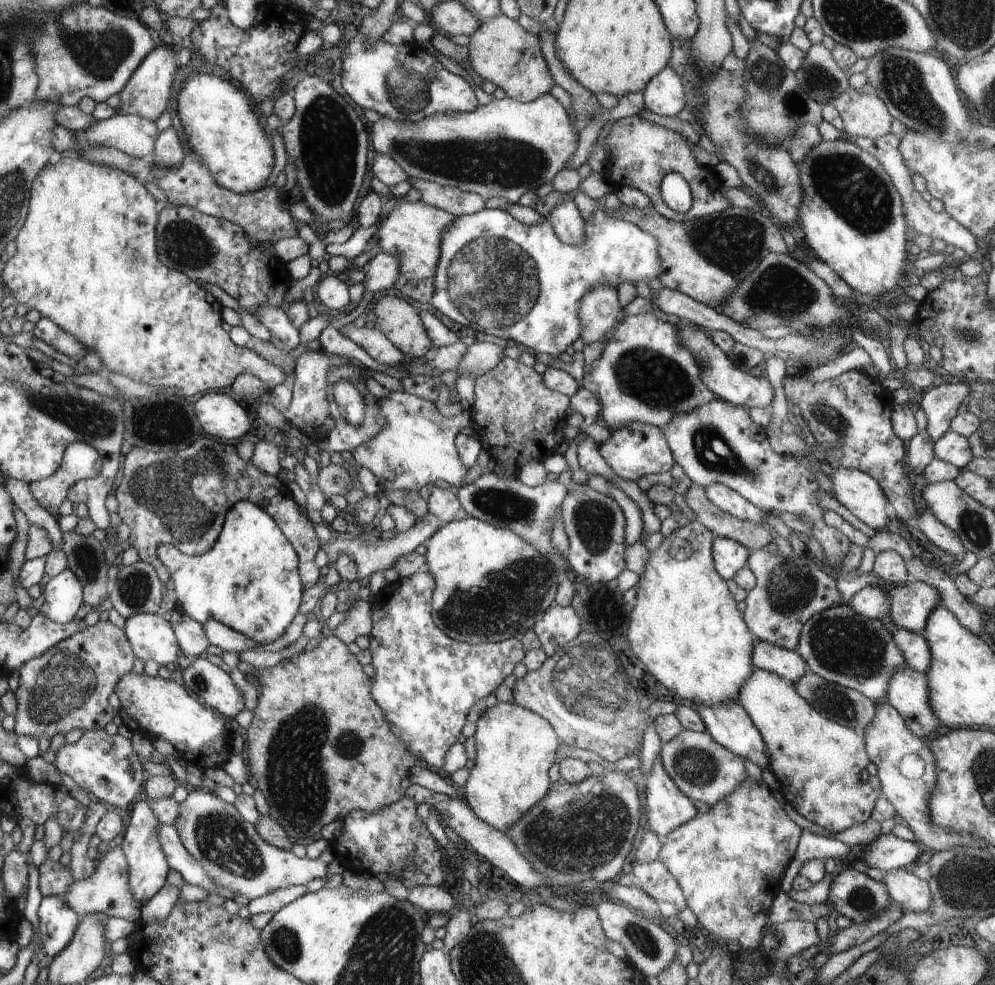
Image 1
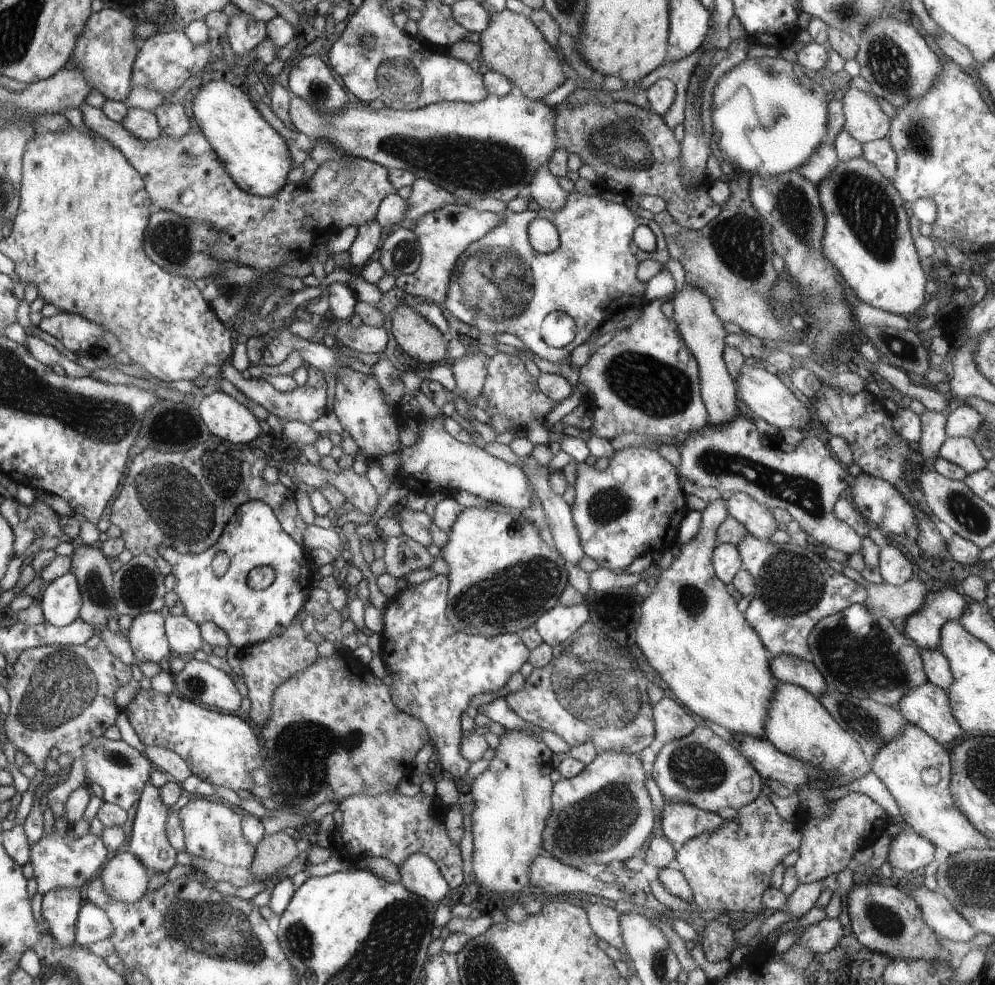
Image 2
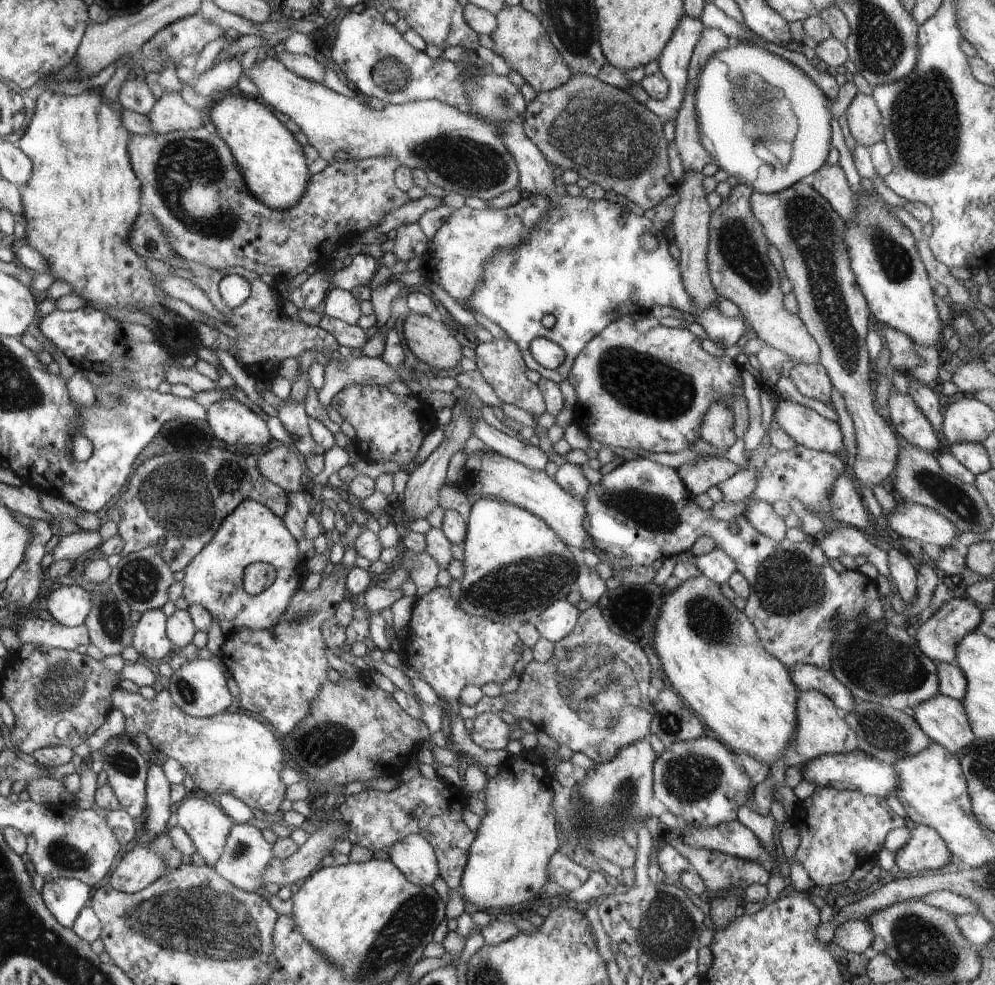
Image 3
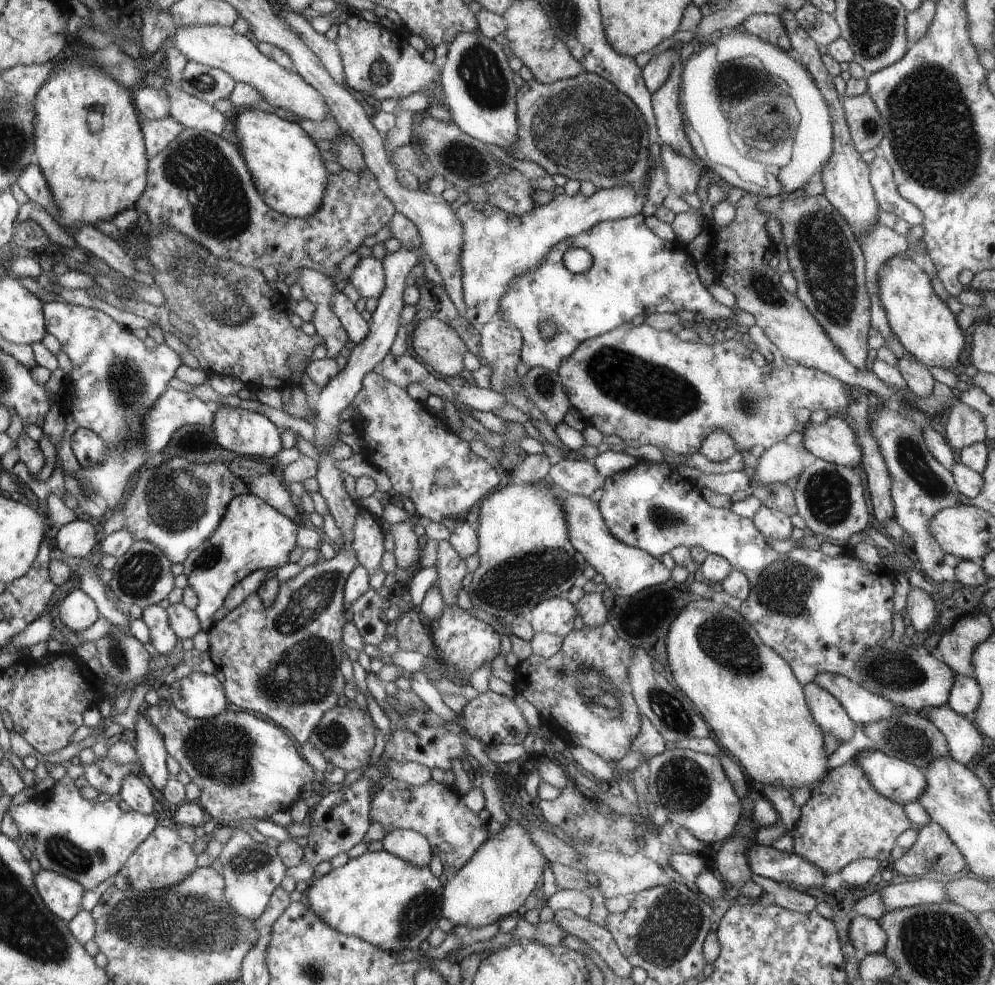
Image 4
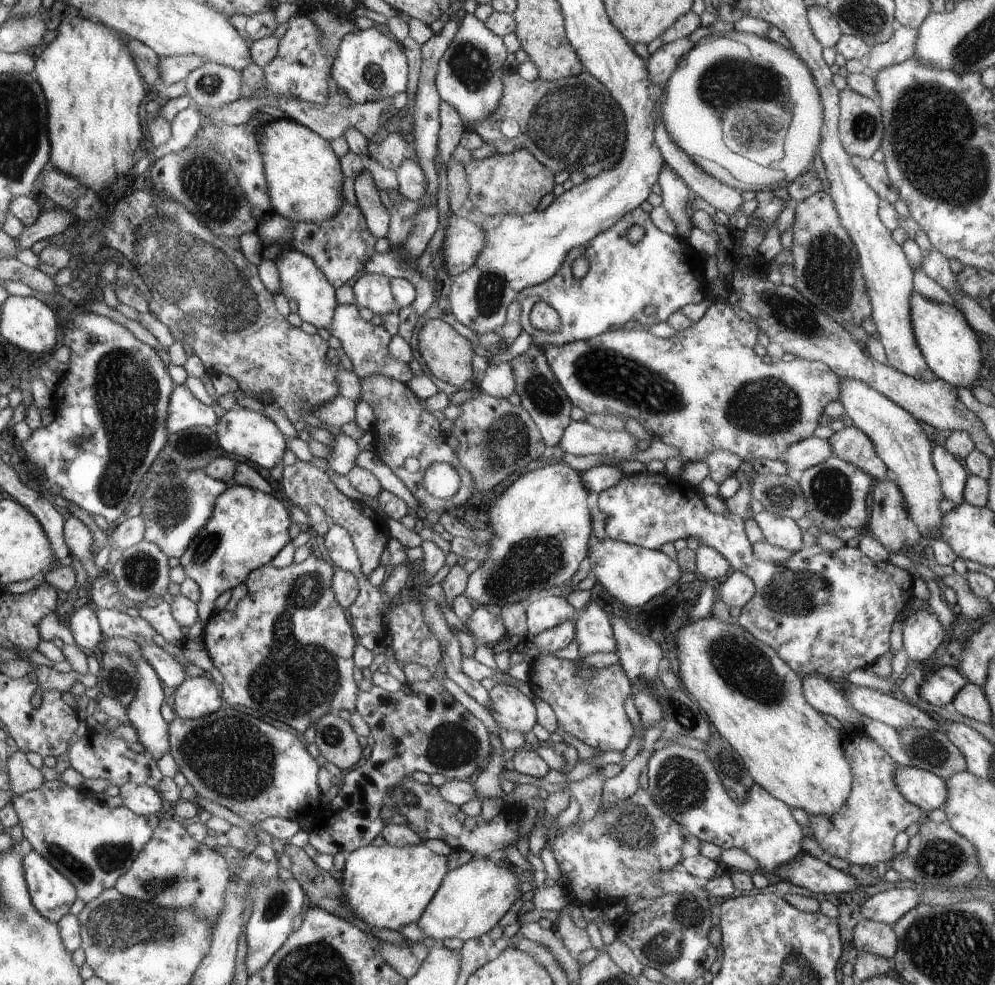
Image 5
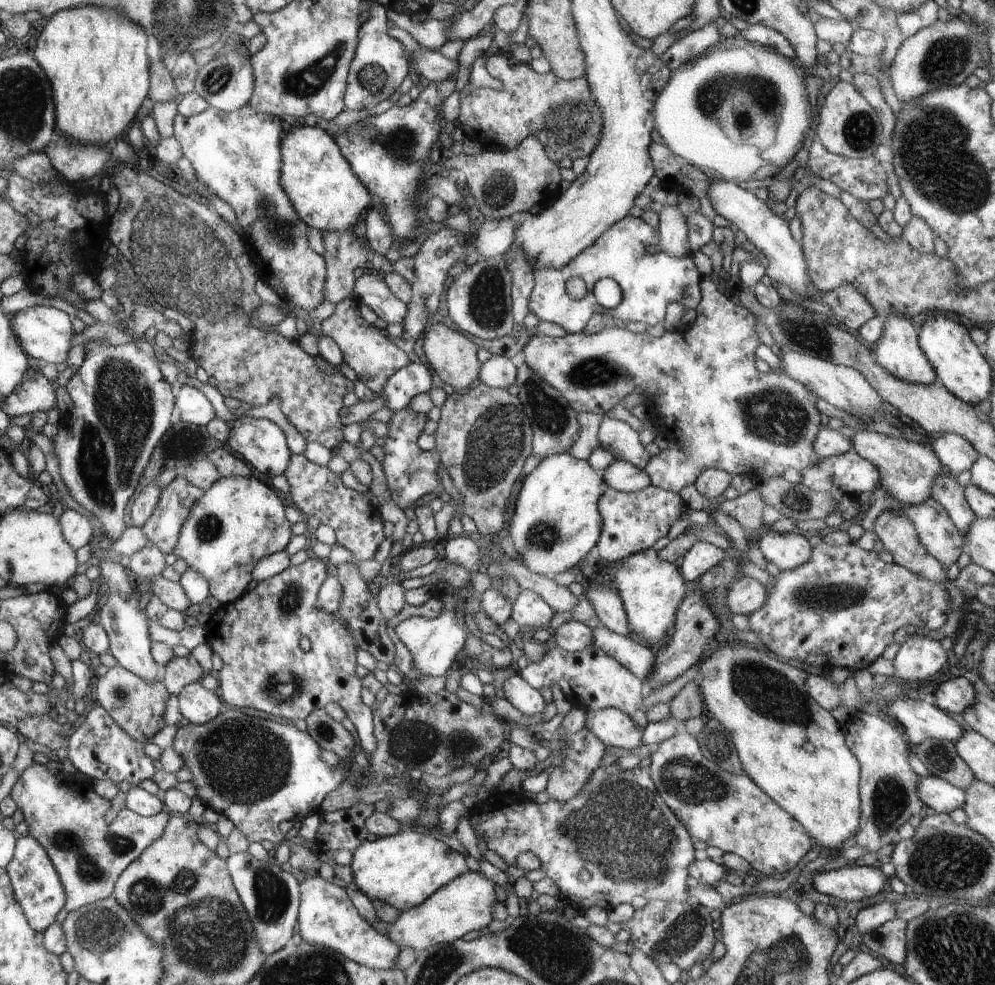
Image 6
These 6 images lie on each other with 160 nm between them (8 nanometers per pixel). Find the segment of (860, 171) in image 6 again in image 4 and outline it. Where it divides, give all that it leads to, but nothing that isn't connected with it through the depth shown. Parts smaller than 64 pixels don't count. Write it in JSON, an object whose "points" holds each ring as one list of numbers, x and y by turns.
{"points":[[878,152,869,165,871,185,880,211,894,213,912,226,922,224,925,216,922,211,900,196,894,182,893,168,882,153]]}

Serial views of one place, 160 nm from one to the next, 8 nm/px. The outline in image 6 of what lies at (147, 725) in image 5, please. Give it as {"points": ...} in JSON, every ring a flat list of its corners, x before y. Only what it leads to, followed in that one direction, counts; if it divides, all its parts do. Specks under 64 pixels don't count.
{"points":[[99,561,98,563,101,574,109,580,109,586,107,583,103,586,108,600,100,608,100,622,109,638,108,653,115,658,118,665,142,680,150,684,162,682,165,677,165,668,154,660,151,653,153,640,149,635,148,616,144,610,138,610,138,601,132,596,132,590,137,585,130,580,130,573,120,563,114,561]]}

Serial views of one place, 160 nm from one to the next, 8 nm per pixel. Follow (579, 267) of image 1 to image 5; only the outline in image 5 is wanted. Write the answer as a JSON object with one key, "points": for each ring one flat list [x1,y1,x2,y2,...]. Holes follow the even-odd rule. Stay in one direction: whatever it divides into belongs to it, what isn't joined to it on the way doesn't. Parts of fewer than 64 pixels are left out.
{"points":[[637,206,592,240,567,252,554,276,540,284,526,287,517,294,515,300,522,307,521,327,544,352,547,346,588,340,610,328,622,327,630,320,648,326,664,322,670,314,686,304,698,304,706,298,709,290,706,262,706,255,698,252,686,240,662,232,654,226,651,216],[635,224,644,228,645,235,637,244,632,244,627,232],[582,255,589,259,590,267,582,274,576,274,571,267,574,260],[540,301,556,309,561,324,560,332,538,332,531,325,531,308],[646,306,654,306,654,314,646,314]]}

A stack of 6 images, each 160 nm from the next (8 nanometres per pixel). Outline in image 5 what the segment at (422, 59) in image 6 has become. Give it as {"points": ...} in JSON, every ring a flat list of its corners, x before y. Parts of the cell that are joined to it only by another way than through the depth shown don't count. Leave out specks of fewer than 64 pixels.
{"points":[[466,14,456,36,439,60,435,84,442,101,450,103,460,115,465,131,472,131,476,123,489,117,499,105,503,91,504,65,508,63,509,53,502,39,495,35,476,15]]}

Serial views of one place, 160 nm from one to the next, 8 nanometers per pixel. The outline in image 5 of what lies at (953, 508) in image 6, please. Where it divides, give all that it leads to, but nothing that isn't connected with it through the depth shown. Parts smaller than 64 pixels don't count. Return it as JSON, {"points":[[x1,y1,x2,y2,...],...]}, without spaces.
{"points":[[933,444,933,448,931,452,932,462,940,475,943,495,957,507,965,502,963,492,969,472,962,460,956,458,942,445]]}

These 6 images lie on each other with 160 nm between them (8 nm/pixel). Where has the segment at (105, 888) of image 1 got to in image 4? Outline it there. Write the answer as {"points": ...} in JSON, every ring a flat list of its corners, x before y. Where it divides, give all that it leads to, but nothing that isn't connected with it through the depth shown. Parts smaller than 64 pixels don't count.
{"points":[[158,826,153,830,153,834,130,855,125,866,114,876,114,886,123,891,132,888,137,891,170,889,196,872,198,868,196,858,192,845,182,840,182,837,177,834,177,830]]}

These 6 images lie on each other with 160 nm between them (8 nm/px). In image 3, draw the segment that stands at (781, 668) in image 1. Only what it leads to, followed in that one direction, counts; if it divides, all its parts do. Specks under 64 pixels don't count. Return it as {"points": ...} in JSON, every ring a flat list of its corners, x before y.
{"points":[[800,663,791,668,790,676,799,691,817,690,827,696,842,711,849,711,855,703,851,692,828,668]]}

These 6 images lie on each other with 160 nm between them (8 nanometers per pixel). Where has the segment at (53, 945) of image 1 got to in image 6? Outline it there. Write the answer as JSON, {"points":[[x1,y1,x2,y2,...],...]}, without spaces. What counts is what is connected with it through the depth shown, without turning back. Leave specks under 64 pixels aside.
{"points":[[18,835,16,854,5,869,9,872,13,891,16,893,17,900,21,903,22,910,28,917,29,923,38,932,44,934,49,926,56,921,56,914,62,910,62,906,66,902,64,885,44,846,34,837]]}

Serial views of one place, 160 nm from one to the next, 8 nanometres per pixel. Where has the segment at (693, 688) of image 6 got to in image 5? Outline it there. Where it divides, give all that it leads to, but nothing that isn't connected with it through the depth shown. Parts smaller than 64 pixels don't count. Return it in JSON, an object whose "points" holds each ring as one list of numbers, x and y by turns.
{"points":[[662,723,645,730,644,750,640,751,615,777,605,780,600,807,608,811,618,801,631,797,639,791,638,777,644,771,647,760,655,751,655,742,662,734]]}

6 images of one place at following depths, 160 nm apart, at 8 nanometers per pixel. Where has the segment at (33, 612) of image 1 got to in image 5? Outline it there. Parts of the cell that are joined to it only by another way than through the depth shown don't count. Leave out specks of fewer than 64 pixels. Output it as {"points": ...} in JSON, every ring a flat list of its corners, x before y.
{"points":[[91,603,73,609,68,618,68,626,76,645,88,653,98,653,104,639,95,608]]}

